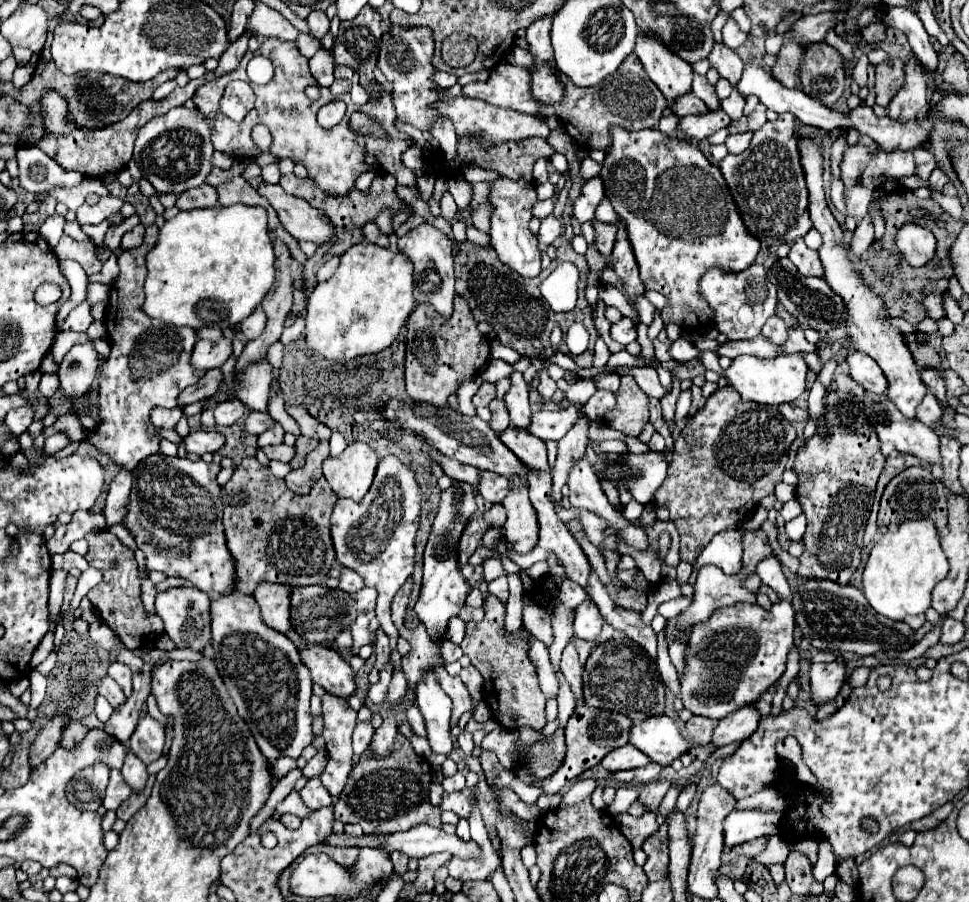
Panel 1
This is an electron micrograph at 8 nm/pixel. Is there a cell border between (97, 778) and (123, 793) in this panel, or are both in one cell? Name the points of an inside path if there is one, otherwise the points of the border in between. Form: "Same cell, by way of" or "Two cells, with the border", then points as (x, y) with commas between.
Two cells, with the border (103, 804), (103, 799), (106, 795), (106, 788), (108, 785), (111, 769)

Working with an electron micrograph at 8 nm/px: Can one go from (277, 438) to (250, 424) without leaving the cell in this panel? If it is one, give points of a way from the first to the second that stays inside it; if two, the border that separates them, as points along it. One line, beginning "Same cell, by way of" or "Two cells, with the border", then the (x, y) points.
Two cells, with the border (258, 436), (261, 435), (261, 433), (264, 433), (265, 431), (272, 429), (276, 422)

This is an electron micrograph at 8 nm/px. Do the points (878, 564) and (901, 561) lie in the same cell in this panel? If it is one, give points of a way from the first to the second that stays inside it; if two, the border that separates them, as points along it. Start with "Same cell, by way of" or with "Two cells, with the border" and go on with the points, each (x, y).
Same cell, by way of (889, 559)

